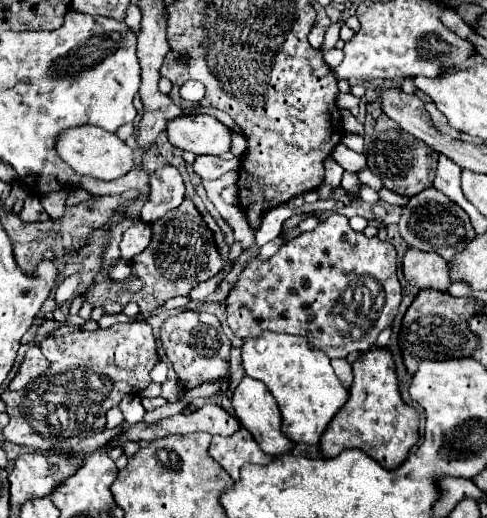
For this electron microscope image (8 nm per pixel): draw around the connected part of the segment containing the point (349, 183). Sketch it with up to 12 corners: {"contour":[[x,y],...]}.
{"contour":[[344,171],[340,185],[358,199],[358,175]]}

